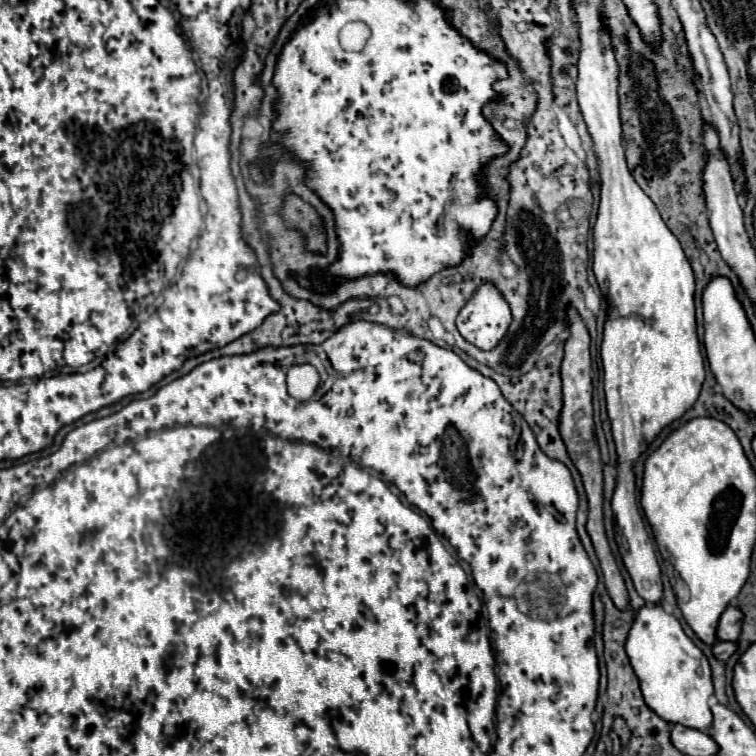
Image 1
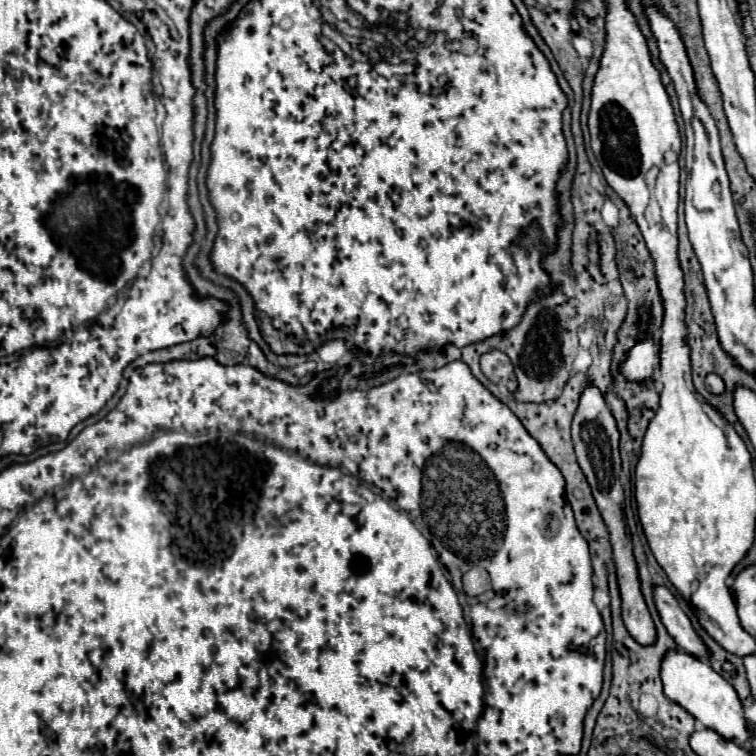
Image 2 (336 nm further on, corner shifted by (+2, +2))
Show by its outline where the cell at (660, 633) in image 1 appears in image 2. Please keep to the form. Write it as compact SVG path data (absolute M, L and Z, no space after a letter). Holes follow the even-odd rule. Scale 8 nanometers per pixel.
M679 650L667 652L661 664L661 680L665 688L665 696L677 704L681 704L695 720L705 724L707 728L721 734L725 740L735 742L737 746L747 746L753 738L751 728L747 726L743 704L735 692L735 688L723 680L705 660L699 660L695 656L683 654Z

